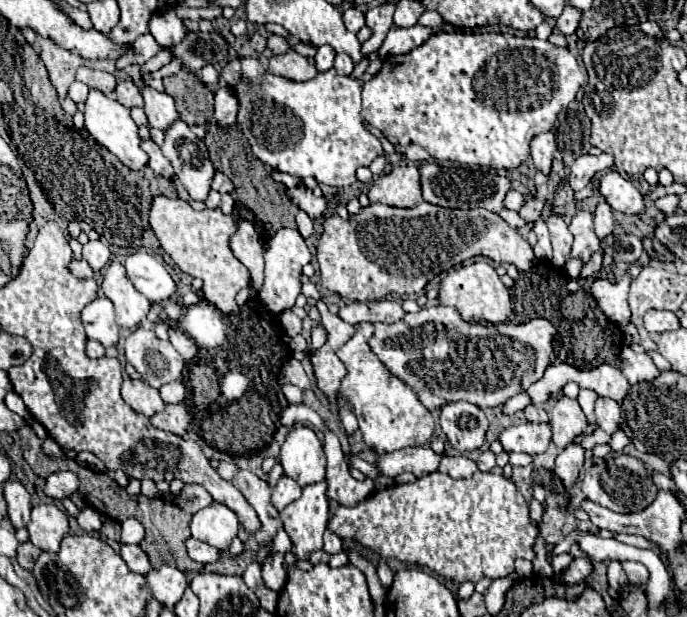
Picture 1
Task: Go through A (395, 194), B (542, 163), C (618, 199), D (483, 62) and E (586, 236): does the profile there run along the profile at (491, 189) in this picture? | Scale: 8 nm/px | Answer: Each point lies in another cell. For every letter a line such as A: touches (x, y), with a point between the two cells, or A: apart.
A: touches (420, 183)
B: apart
C: apart
D: touches (463, 165)
E: apart

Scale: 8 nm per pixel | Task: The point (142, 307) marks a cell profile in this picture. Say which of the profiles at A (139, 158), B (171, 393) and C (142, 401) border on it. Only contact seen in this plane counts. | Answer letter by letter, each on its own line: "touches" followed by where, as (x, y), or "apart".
A: apart
B: apart
C: apart

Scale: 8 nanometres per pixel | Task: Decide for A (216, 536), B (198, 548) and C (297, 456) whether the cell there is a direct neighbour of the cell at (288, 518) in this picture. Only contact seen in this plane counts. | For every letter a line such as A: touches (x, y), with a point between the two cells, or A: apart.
A: apart
B: apart
C: touches (313, 483)

